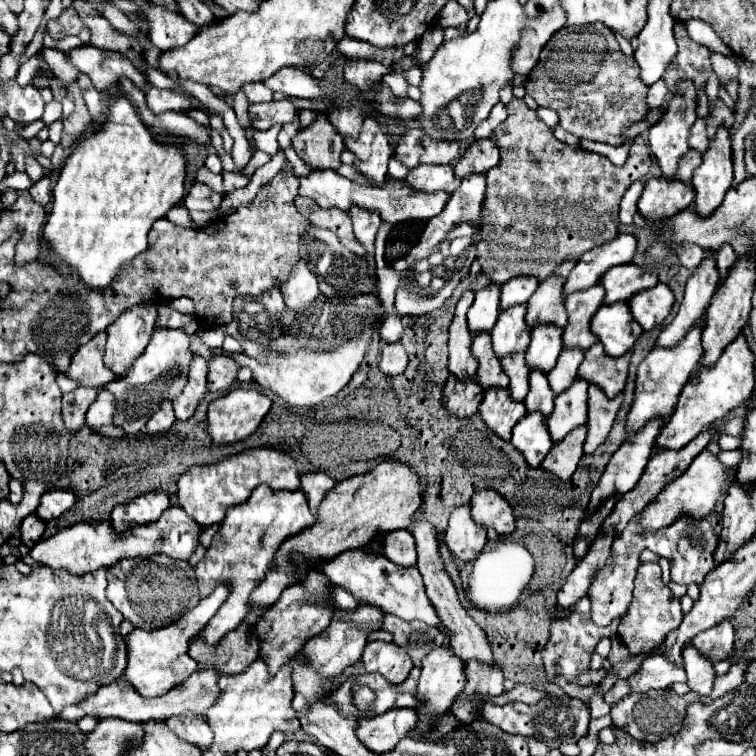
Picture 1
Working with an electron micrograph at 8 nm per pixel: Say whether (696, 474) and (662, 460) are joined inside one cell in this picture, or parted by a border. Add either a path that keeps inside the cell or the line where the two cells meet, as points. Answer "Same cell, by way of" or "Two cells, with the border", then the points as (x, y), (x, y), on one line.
Two cells, with the border (654, 500), (667, 488), (667, 485), (678, 479), (689, 468), (689, 465), (691, 465), (693, 459), (699, 453), (706, 450)

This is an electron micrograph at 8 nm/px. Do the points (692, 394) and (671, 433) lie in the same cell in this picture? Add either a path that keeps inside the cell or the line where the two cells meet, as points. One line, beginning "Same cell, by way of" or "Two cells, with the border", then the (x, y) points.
Same cell, by way of (695, 400), (681, 425), (671, 431)

